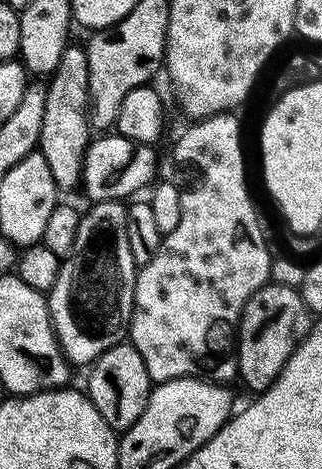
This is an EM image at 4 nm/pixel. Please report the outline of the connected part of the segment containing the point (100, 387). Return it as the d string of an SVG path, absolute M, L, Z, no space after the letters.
M123 342L106 351L91 370L86 392L112 431L125 434L138 424L154 389L144 358L131 343Z

